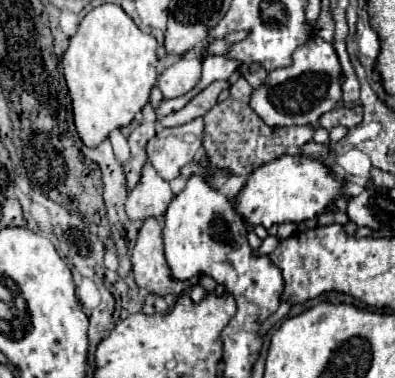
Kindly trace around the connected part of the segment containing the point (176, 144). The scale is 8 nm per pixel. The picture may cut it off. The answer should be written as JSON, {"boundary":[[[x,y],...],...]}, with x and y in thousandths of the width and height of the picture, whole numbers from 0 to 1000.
{"boundary":[[[501,310],[456,336],[420,336],[375,373],[375,426],[410,474],[446,474],[456,447],[491,421],[511,384],[511,347],[516,320]]]}

